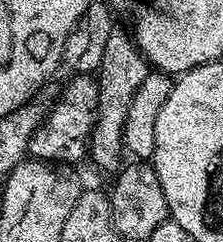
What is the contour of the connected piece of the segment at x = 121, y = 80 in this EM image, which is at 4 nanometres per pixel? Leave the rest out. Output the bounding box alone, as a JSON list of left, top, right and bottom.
[89,27,149,170]

